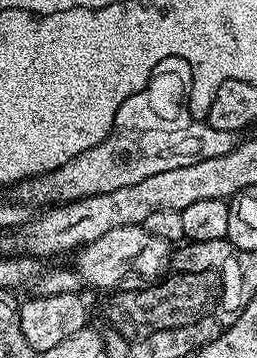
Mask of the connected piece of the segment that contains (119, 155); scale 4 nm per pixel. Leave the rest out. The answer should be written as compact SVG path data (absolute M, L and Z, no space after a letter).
M167 61L160 64L150 75L146 87L132 93L132 97L128 97L128 101L120 105L104 141L100 141L92 149L80 153L75 159L70 159L56 169L22 180L16 187L19 195L17 198L26 205L31 205L30 203L38 205L46 203L40 206L65 205L84 197L112 193L112 189L128 189L155 173L164 173L168 169L184 169L184 165L196 165L200 161L208 161L212 157L224 157L232 153L232 149L240 142L239 132L212 129L210 123L196 119L187 106L193 76L193 71L183 69L177 62Z

